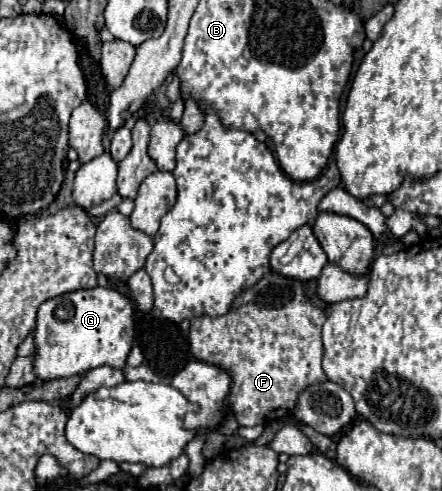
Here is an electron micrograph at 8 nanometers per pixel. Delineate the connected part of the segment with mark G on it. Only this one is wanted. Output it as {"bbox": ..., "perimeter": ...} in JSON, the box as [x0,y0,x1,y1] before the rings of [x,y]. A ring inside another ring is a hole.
{"bbox":[34,287,134,379],"perimeter":[[[92,287],[72,291],[54,299],[48,299],[40,305],[34,329],[34,343],[36,343],[36,359],[34,359],[34,373],[40,379],[62,379],[72,377],[76,373],[86,373],[90,369],[108,365],[114,369],[122,369],[126,365],[126,357],[132,349],[134,340],[134,309],[126,295],[118,293],[112,287]],[[66,309],[70,313],[68,319],[58,319],[56,311]]]}

